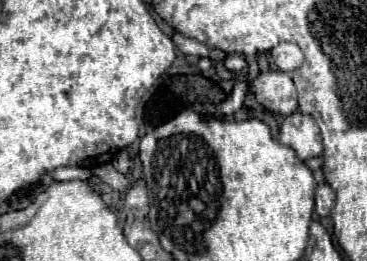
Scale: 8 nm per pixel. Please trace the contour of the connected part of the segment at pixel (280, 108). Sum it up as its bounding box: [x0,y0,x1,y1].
[251,71,297,115]

